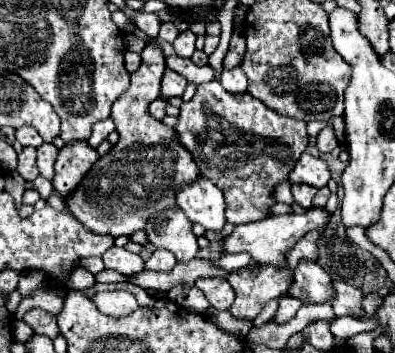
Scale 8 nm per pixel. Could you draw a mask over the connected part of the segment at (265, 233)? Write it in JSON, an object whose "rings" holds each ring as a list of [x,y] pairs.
{"rings":[[[311,209],[305,215],[273,215],[265,221],[239,225],[233,229],[229,237],[225,237],[223,253],[247,253],[253,261],[261,265],[285,265],[285,253],[305,235],[309,229],[323,225],[327,221],[327,213],[323,209]]]}

